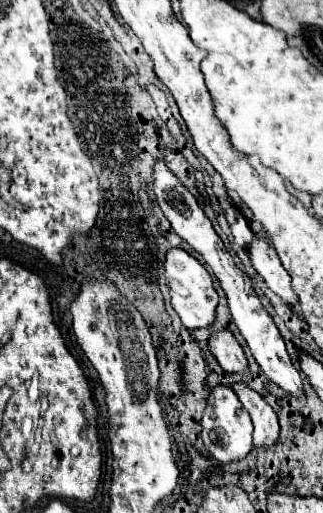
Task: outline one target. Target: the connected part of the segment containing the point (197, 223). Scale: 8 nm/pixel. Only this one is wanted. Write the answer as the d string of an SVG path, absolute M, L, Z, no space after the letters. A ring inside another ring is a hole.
M156 158L154 162L154 172L152 172L152 178L154 178L154 184L152 184L152 192L154 192L154 200L156 204L160 206L160 210L164 212L164 216L168 218L168 222L172 224L174 232L184 238L202 258L204 262L212 268L212 272L216 274L222 290L226 292L226 298L228 298L228 308L230 308L230 314L240 330L240 334L246 338L246 344L252 352L252 356L256 358L256 362L260 364L262 372L272 380L276 382L282 390L286 390L288 394L300 398L300 402L304 402L304 388L302 388L302 380L300 380L300 372L294 368L288 352L286 352L286 346L284 346L284 340L274 324L274 320L270 318L270 314L264 310L264 306L260 304L260 298L258 294L254 292L254 286L252 286L252 280L234 264L234 258L230 256L230 252L226 250L224 242L220 240L220 236L214 232L212 228L212 222L206 218L206 214L202 212L202 208L198 206L198 200L196 196L190 194L190 190L174 176L174 172L166 166L164 158Z

